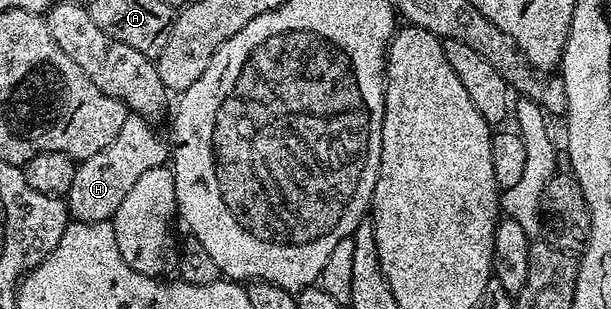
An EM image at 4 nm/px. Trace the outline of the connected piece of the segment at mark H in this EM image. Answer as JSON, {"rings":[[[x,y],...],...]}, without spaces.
{"rings":[[[129,114],[126,122],[122,122],[122,130],[118,130],[118,138],[114,138],[114,142],[110,142],[110,146],[106,146],[106,150],[98,150],[98,154],[77,163],[74,182],[70,182],[70,190],[66,197],[68,215],[73,221],[81,220],[87,224],[95,220],[111,221],[123,198],[133,189],[134,182],[137,182],[146,170],[162,167],[169,163],[169,145],[166,140],[164,144],[163,138],[148,124],[151,123],[145,117]]]}

